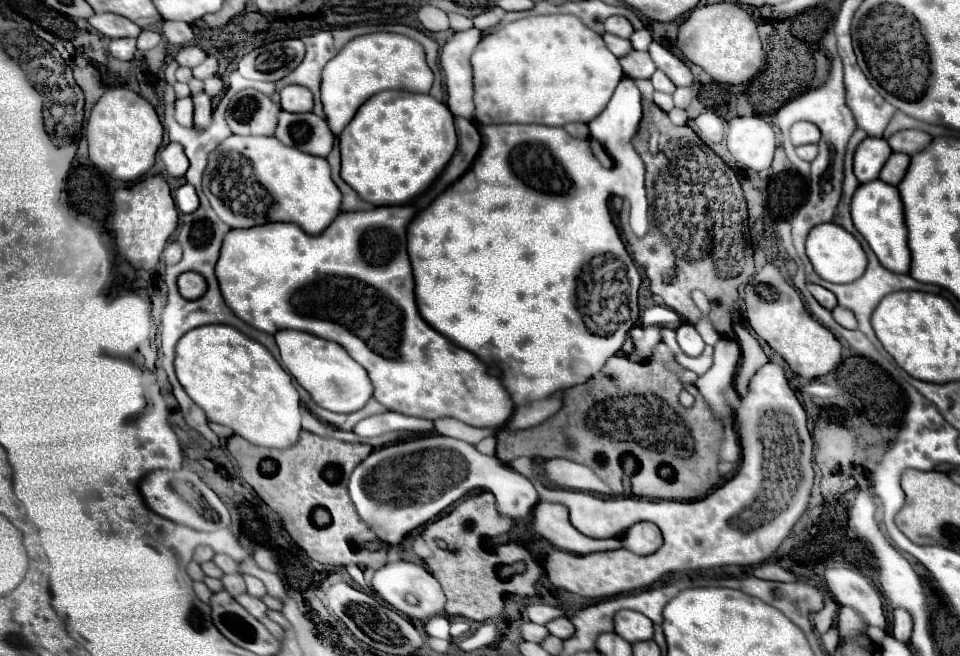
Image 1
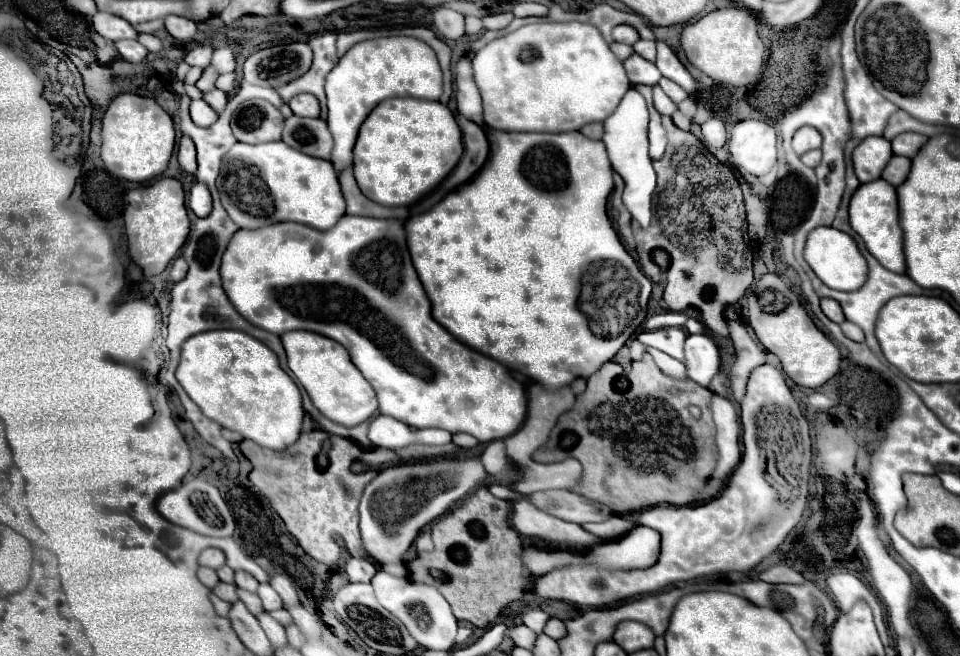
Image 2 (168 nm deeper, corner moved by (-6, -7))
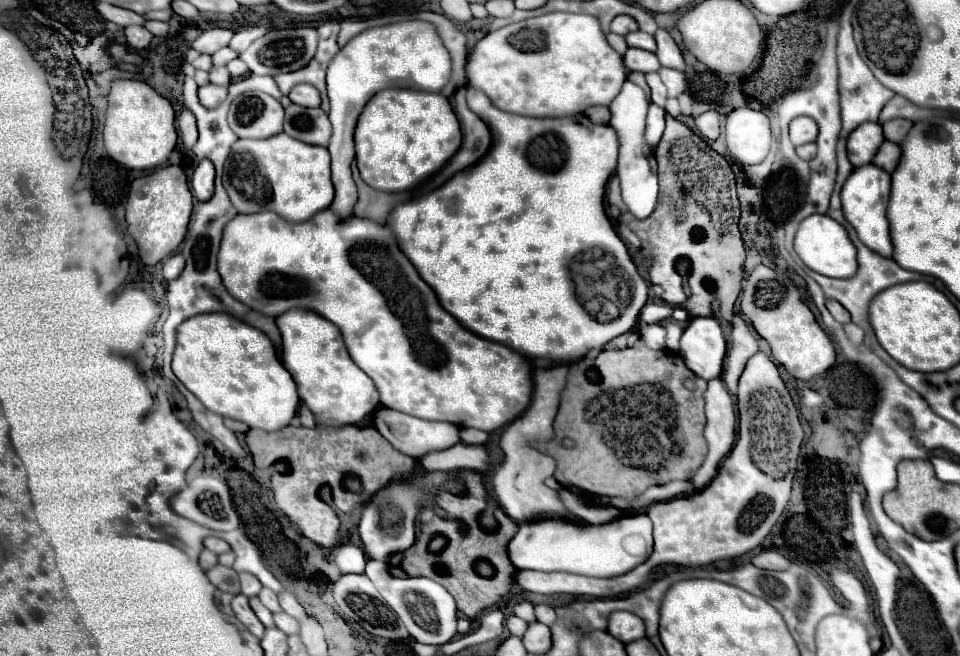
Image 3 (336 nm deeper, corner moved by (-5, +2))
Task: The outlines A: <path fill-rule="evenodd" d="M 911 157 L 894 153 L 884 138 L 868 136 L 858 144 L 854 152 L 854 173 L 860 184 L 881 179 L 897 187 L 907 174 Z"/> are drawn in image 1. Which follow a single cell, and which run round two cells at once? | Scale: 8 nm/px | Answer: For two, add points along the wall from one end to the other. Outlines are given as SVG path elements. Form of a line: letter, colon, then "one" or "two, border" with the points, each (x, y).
A: two, border (894, 153), (880, 169), (879, 178)

